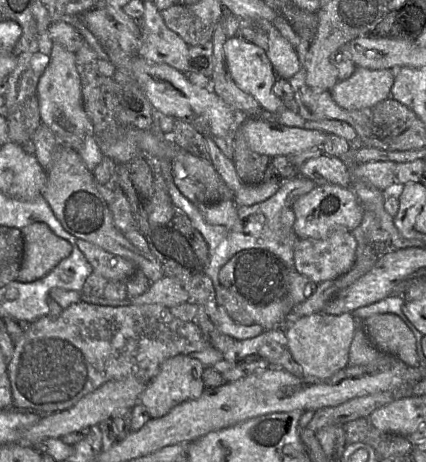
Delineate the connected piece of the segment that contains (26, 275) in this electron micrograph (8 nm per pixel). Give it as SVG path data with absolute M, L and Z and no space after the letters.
M45 223L29 224L21 229L21 233L24 253L16 278L18 282L29 283L46 276L72 251L70 243L57 236Z

